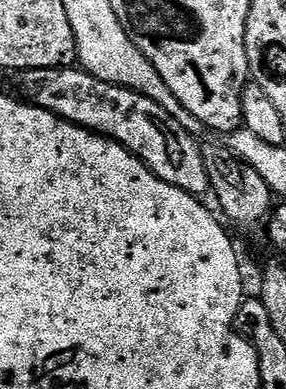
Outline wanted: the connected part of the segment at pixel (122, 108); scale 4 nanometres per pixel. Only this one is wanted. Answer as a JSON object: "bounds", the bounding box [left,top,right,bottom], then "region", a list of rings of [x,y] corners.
{"bounds":[18,67,211,197],"region":[[[50,67],[49,69],[33,69],[32,71],[18,72],[19,87],[23,90],[22,98],[34,107],[45,109],[73,125],[93,131],[96,135],[104,135],[114,143],[120,143],[125,150],[133,153],[145,166],[161,181],[173,185],[177,189],[187,191],[196,197],[206,196],[211,190],[209,173],[205,169],[203,147],[195,140],[196,136],[187,131],[157,101],[145,97],[141,93],[131,91],[127,87],[118,87],[112,83],[101,81],[90,75],[88,71],[73,67]]]}

